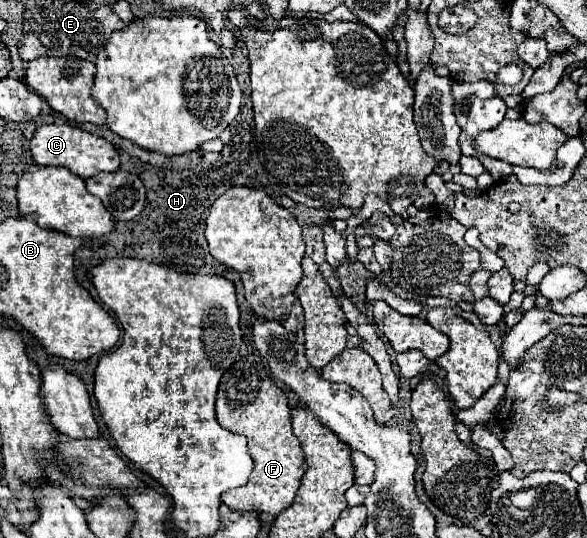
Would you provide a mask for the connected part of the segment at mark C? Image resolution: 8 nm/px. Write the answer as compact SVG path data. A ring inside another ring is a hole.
M43 124L35 130L35 136L31 138L31 156L41 166L65 166L73 174L81 178L91 178L97 172L115 172L119 170L121 158L119 152L111 142L105 138L91 134L79 126L71 124Z

